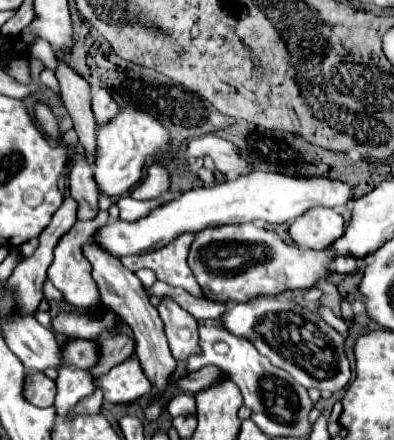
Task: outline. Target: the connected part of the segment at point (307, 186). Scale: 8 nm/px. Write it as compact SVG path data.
M250 172L238 176L234 180L224 180L212 186L202 186L184 192L182 196L174 198L172 202L156 208L146 218L138 222L124 222L118 220L100 228L94 234L94 240L106 248L114 256L130 256L130 254L146 254L158 250L172 242L176 236L184 232L200 232L210 226L224 226L224 224L240 224L252 220L266 220L272 224L292 222L304 210L324 206L324 208L340 208L354 200L352 188L340 180L330 180L322 176L288 176L280 172Z

